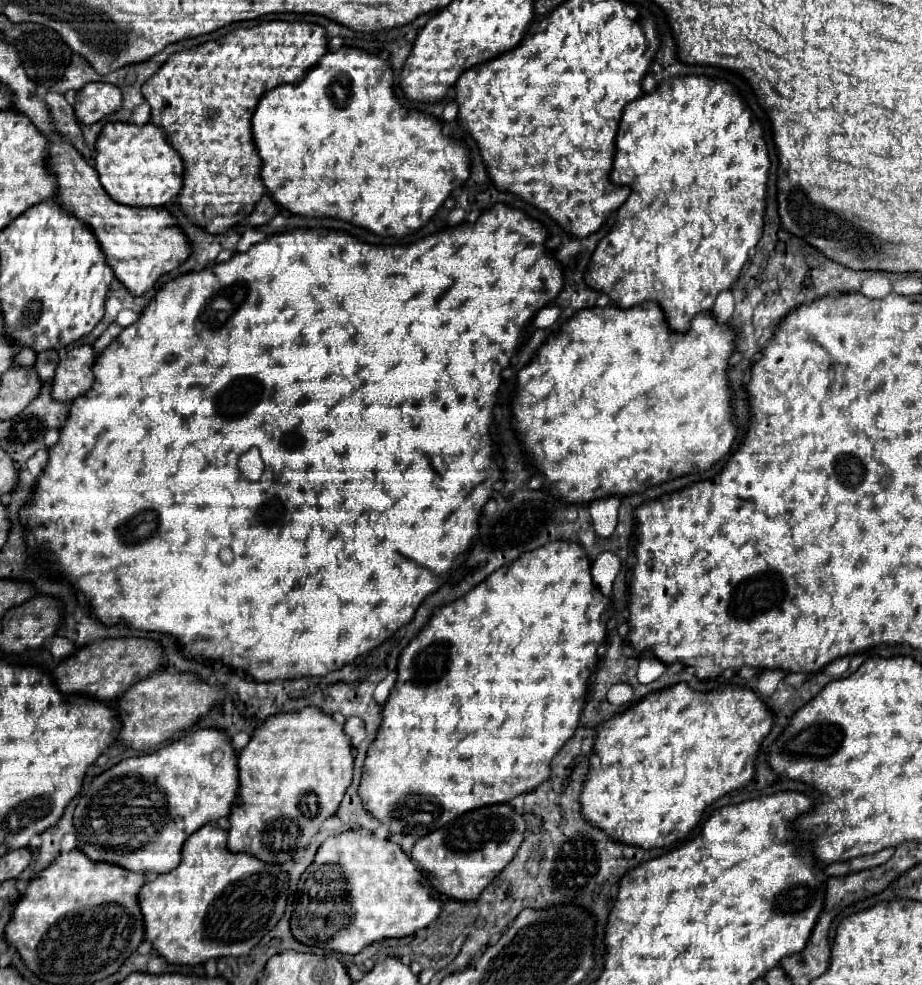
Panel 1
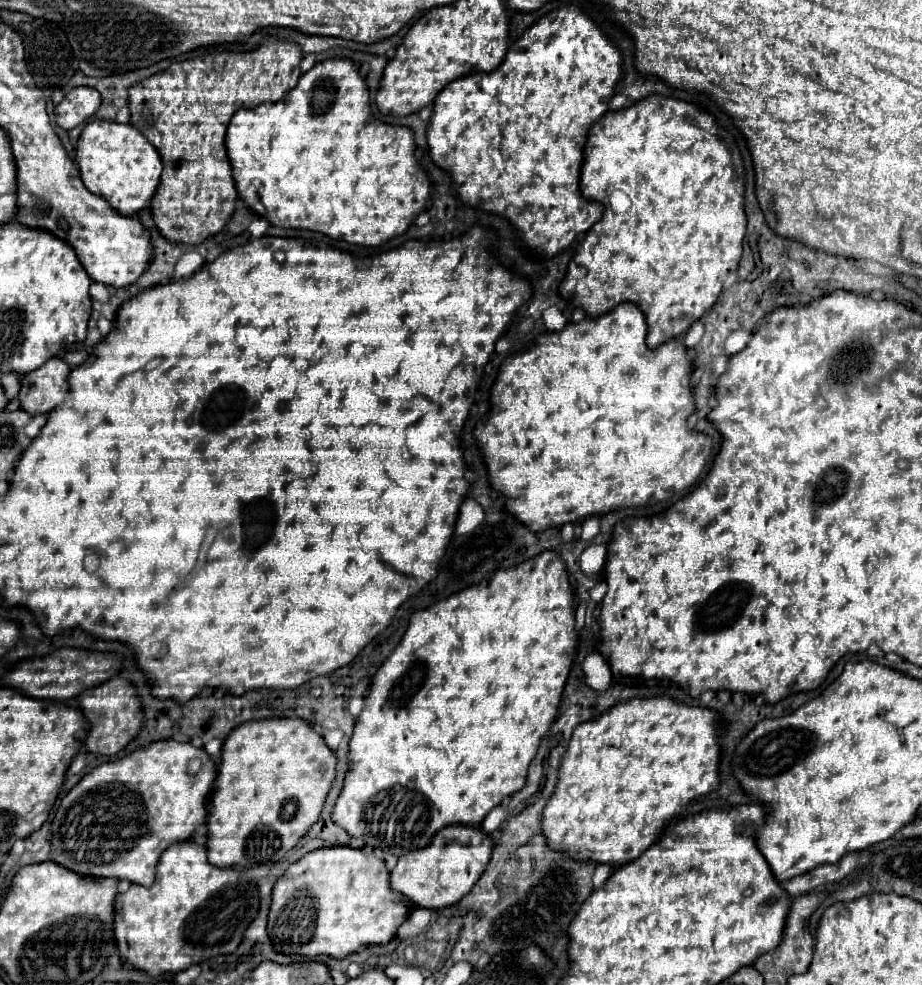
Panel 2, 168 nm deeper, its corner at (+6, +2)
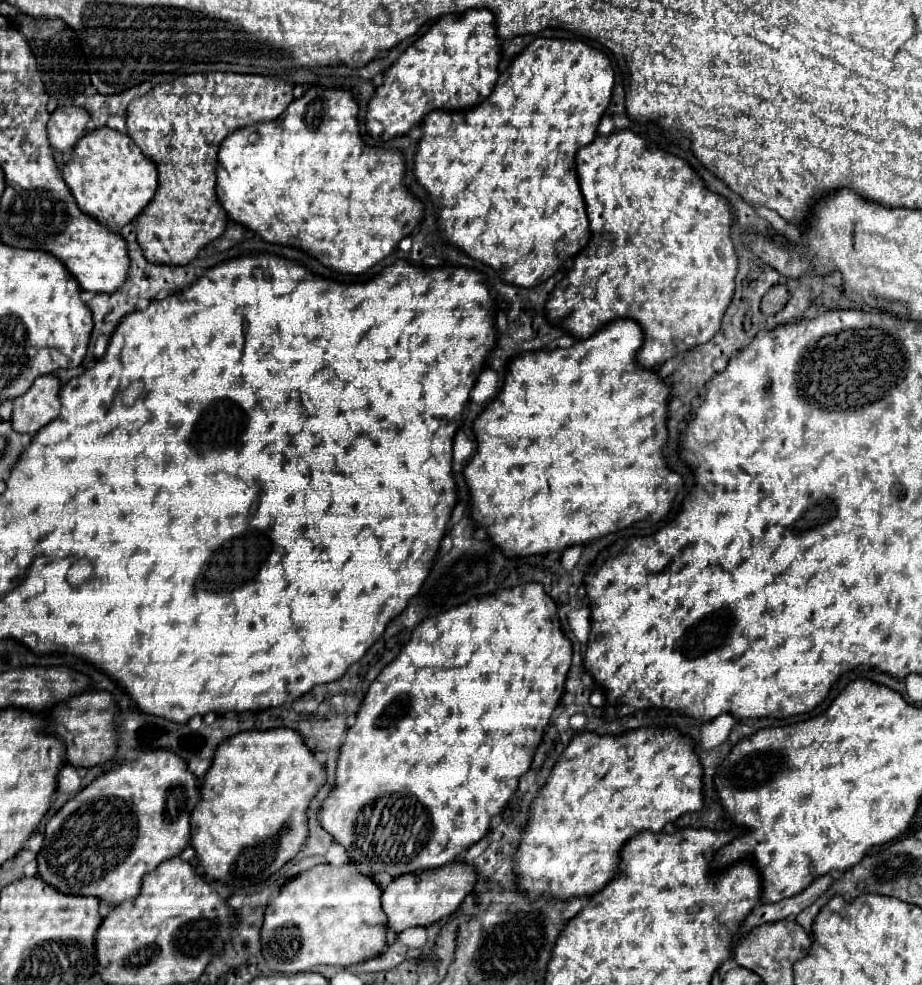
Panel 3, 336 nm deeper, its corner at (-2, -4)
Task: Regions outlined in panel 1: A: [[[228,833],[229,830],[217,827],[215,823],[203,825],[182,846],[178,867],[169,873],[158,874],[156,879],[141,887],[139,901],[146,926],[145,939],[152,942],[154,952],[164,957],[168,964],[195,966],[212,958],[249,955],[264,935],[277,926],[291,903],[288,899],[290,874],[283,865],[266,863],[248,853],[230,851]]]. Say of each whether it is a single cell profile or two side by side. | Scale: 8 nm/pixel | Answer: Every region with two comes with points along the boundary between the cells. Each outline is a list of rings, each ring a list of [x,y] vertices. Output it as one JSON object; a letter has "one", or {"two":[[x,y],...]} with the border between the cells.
{"A":"one"}

